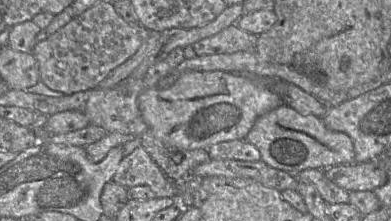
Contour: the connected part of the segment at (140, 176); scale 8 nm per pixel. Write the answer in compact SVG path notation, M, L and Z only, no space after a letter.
M138 147L124 156L112 178L112 181L126 188L148 186L156 198L171 198L176 194L182 197L183 191L190 192L190 179L169 180L149 154Z

